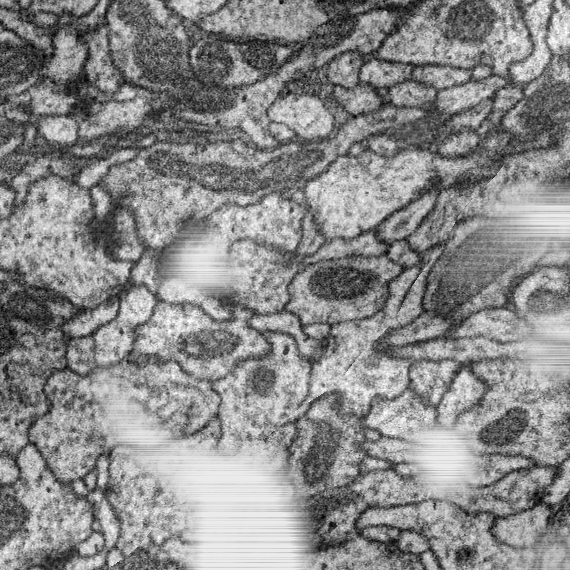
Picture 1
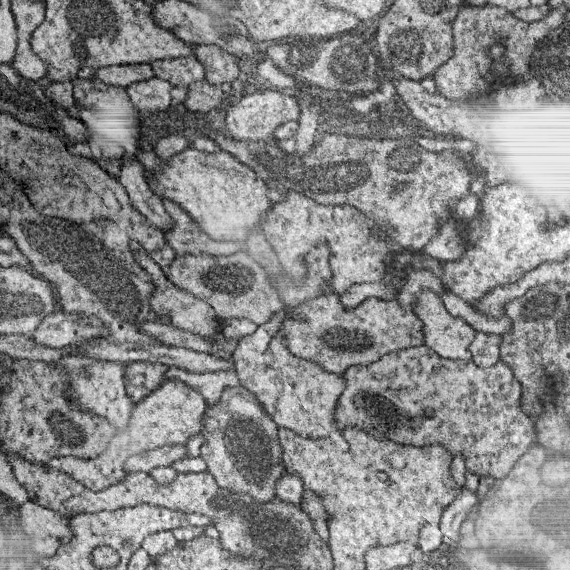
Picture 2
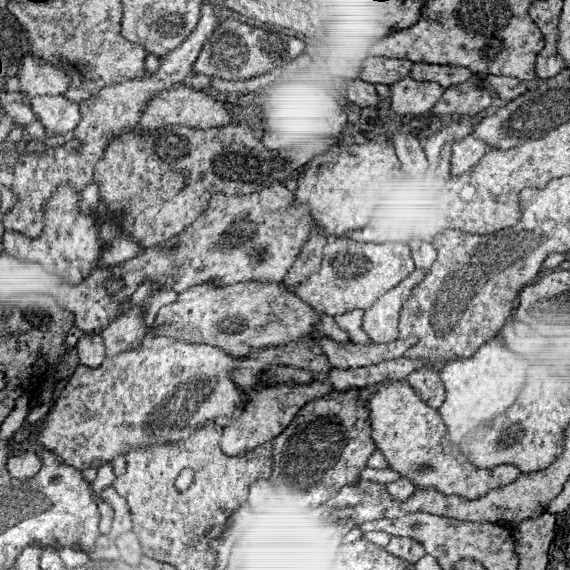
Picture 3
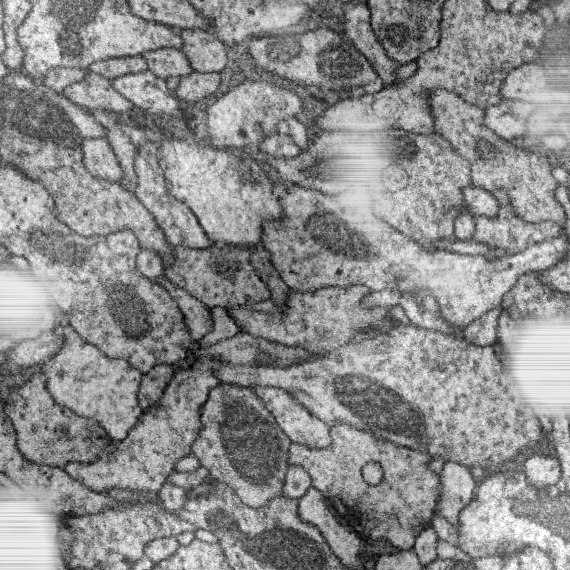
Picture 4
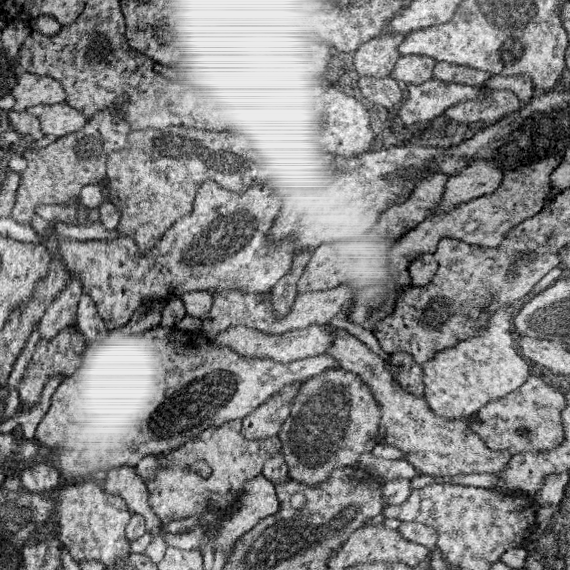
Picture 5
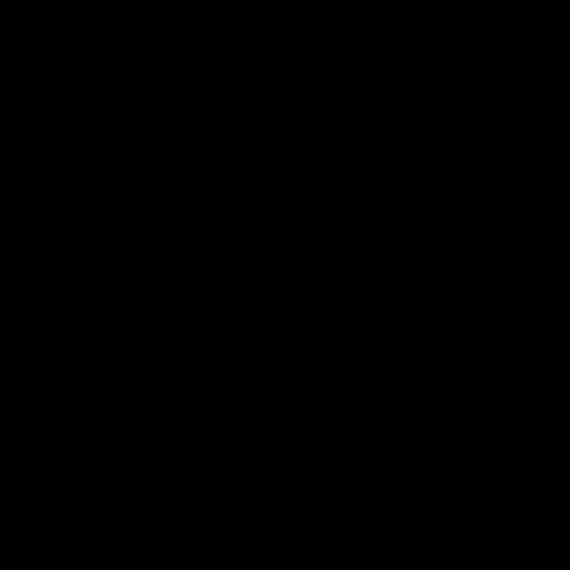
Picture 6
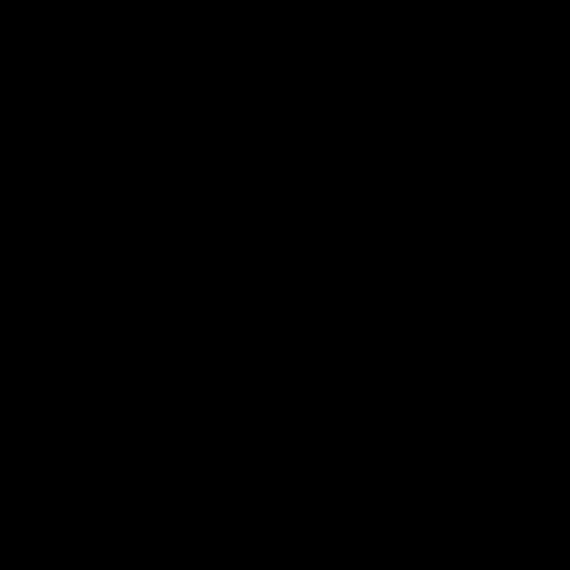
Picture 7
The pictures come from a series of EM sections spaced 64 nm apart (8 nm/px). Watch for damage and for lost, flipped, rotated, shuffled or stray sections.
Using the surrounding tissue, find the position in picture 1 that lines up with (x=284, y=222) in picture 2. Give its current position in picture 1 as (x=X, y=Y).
(x=281, y=225)

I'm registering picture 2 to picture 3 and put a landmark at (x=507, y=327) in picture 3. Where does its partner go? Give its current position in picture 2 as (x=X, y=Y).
(x=60, y=322)

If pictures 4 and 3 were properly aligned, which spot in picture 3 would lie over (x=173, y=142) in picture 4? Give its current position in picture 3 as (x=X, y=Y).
(x=387, y=143)

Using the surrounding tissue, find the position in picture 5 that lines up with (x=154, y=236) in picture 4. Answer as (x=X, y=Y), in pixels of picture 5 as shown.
(x=419, y=238)

